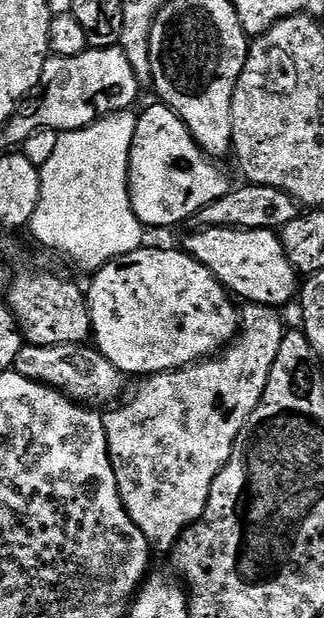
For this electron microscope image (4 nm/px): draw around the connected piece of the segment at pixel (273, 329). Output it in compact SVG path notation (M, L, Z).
M251 303L244 307L239 312L239 335L224 351L186 368L155 372L144 377L134 396L126 395L104 413L109 461L115 472L121 501L131 522L143 530L143 538L147 538L150 549L172 550L186 527L201 519L201 509L209 501L209 486L215 482L225 461L231 458L237 436L263 398L287 325L281 321L282 313L276 308Z

